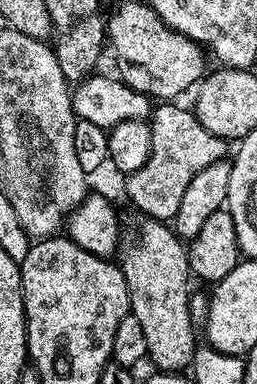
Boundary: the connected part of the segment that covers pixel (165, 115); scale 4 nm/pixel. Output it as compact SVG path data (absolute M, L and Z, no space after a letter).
M163 102L152 111L149 123L153 134L153 148L149 150L149 159L145 166L141 166L141 170L125 180L127 196L135 203L139 214L164 222L174 221L181 194L185 194L185 186L193 182L193 174L201 174L205 166L213 166L213 162L224 159L229 152L228 141L205 130L194 111L187 109L186 112L177 105L175 102Z

